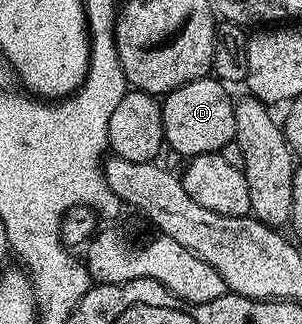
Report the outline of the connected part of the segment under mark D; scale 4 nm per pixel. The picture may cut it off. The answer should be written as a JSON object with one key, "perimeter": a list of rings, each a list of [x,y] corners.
{"perimeter":[[[218,78],[194,80],[162,97],[163,138],[168,149],[180,152],[183,158],[222,153],[223,147],[235,139],[235,100]]]}

